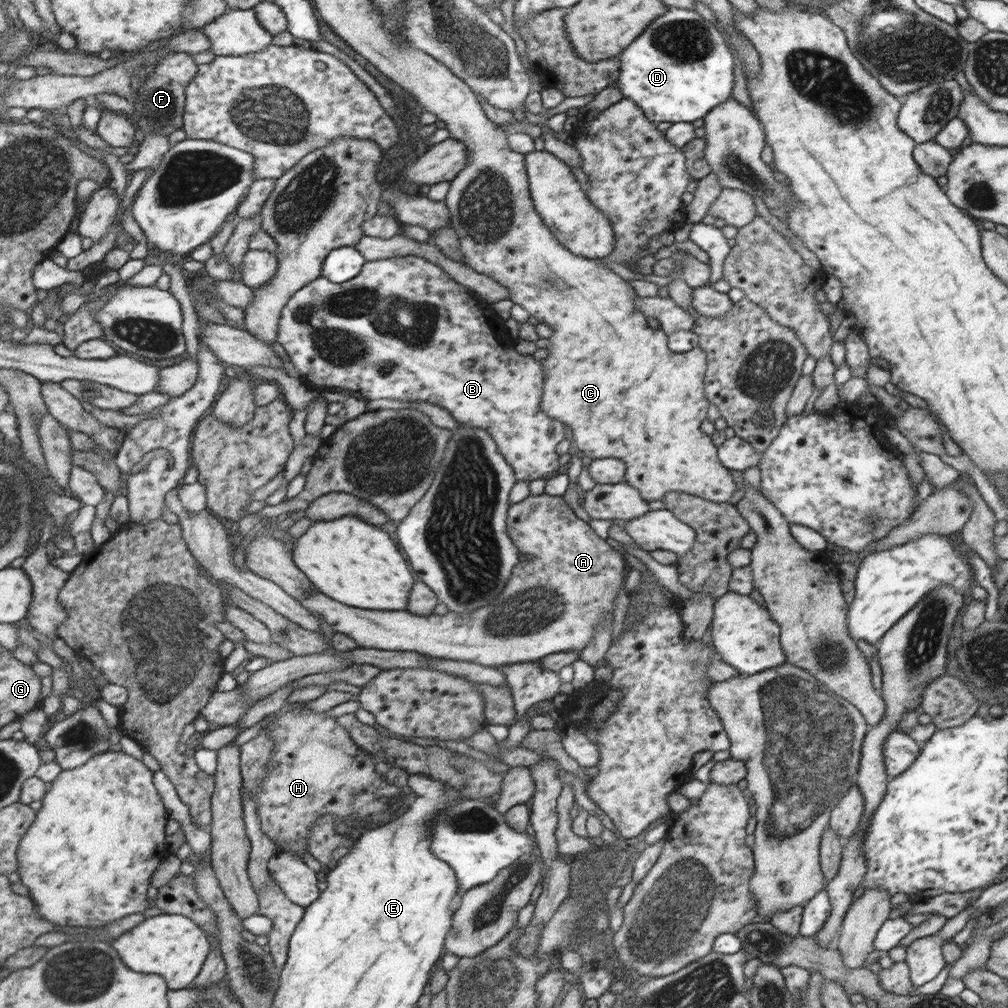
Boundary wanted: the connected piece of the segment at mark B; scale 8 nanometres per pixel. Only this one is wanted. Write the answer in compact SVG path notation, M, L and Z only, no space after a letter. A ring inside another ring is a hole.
M395 256L387 259L367 261L365 265L362 265L361 272L359 272L357 276L344 283L335 283L331 282L329 278L325 278L323 276L319 277L317 280L307 284L307 286L304 286L301 290L298 290L298 292L295 293L294 296L290 298L290 301L284 306L284 309L282 310L281 328L278 332L278 342L284 347L286 354L290 357L292 364L295 366L295 369L301 376L301 379L304 380L305 378L309 378L313 384L317 384L317 387L327 386L327 388L341 389L341 386L347 386L347 389L350 389L350 391L356 397L366 399L367 401L377 400L377 398L390 398L391 400L401 401L425 401L448 410L451 416L459 423L465 423L470 427L481 427L483 430L489 432L490 437L494 439L499 452L503 454L505 461L513 468L515 478L517 478L519 481L526 480L529 482L537 479L543 479L546 478L548 474L551 474L551 472L555 472L555 468L559 468L557 454L555 454L555 446L561 442L561 436L563 436L563 424L561 424L559 419L551 418L550 415L547 415L541 409L544 374L544 368L542 366L541 360L534 360L531 355L521 355L517 353L517 351L514 349L514 343L510 340L506 331L504 321L500 319L499 314L495 313L495 310L492 309L491 304L488 304L483 300L483 298L479 297L479 294L476 294L475 290L470 290L467 289L467 286L463 286L463 282L455 282L455 278L451 278L451 274L447 274L447 270L443 270L443 266L437 266L437 262L427 262L427 260L423 260L423 258L417 258L417 256Z

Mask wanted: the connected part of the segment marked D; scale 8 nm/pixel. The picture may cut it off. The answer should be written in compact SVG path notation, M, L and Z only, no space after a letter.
M668 6L659 18L656 18L639 37L634 38L627 50L619 54L619 76L616 85L623 98L631 99L635 106L650 122L687 122L705 117L712 109L726 102L733 88L733 56L723 42L715 26L692 10L683 10Z

